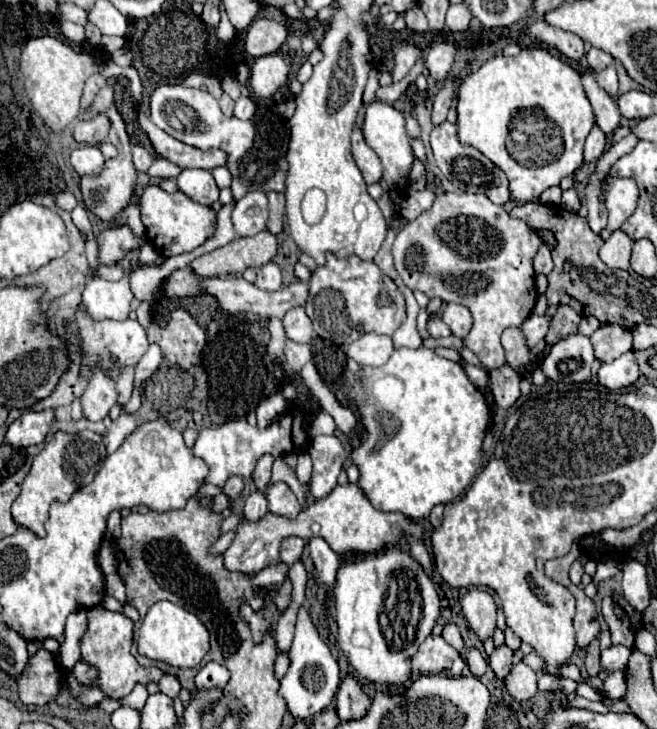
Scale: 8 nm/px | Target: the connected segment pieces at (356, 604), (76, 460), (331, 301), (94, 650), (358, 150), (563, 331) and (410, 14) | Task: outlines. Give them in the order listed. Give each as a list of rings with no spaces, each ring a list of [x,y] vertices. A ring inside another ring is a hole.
[[[392,544],[378,552],[350,552],[342,556],[334,584],[334,602],[338,642],[356,674],[372,684],[404,684],[410,678],[410,658],[440,616],[438,592],[414,556]]]
[[[84,430],[80,434],[64,434],[56,432],[52,440],[44,446],[44,450],[34,458],[28,476],[22,482],[22,492],[12,504],[12,518],[18,526],[28,528],[36,536],[44,538],[44,522],[48,520],[48,508],[52,502],[68,502],[70,496],[88,486],[106,458],[106,446],[102,436]]]
[[[328,252],[326,264],[312,272],[308,290],[306,314],[314,322],[314,332],[338,346],[350,344],[366,332],[390,336],[406,320],[404,294],[374,262],[364,262],[358,256],[336,258]]]
[[[94,606],[86,610],[88,614],[88,628],[84,636],[80,638],[80,650],[82,650],[82,662],[96,668],[96,688],[100,688],[110,698],[124,698],[132,692],[134,684],[150,684],[160,682],[162,670],[156,666],[144,668],[136,662],[136,658],[130,654],[132,646],[132,634],[134,634],[134,622],[122,614],[122,612],[110,612],[104,606]]]
[[[354,128],[352,132],[352,156],[356,160],[356,166],[360,168],[366,184],[376,184],[382,178],[382,164],[376,152],[364,142],[364,136],[360,128]]]
[[[560,306],[558,312],[554,314],[550,330],[546,334],[546,344],[556,344],[558,340],[564,340],[564,338],[576,334],[578,326],[580,326],[580,316],[572,308]]]
[[[418,6],[410,8],[404,16],[406,16],[406,28],[408,30],[412,30],[412,32],[426,32],[428,30],[426,16],[422,14],[422,10]]]

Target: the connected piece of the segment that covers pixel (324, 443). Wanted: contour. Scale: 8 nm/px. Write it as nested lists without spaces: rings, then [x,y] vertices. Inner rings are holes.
[[[320,434],[310,440],[308,452],[314,462],[310,492],[314,498],[326,498],[336,488],[338,474],[346,462],[346,450],[338,436]]]

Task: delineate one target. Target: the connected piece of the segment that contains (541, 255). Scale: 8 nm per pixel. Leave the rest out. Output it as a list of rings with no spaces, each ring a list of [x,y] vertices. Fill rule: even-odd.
[[[542,244],[534,256],[534,272],[536,274],[550,274],[554,268],[552,258],[550,258],[550,248],[546,244]]]

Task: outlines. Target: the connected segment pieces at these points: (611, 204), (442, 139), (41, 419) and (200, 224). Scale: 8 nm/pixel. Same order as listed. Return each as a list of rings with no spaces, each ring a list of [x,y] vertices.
[[[606,176],[602,184],[602,204],[608,210],[608,232],[618,230],[624,220],[636,210],[636,186],[630,186],[632,182],[626,178],[612,178]]]
[[[442,122],[438,126],[434,126],[432,134],[430,134],[430,144],[432,144],[432,152],[434,152],[434,160],[436,166],[440,168],[440,172],[460,190],[464,192],[472,192],[472,194],[484,194],[488,196],[494,204],[504,204],[510,202],[510,192],[508,192],[508,180],[504,176],[504,172],[500,168],[496,168],[482,152],[478,152],[472,146],[464,146],[458,142],[456,136],[456,124],[450,122]]]
[[[46,408],[42,412],[26,410],[20,418],[16,418],[6,432],[6,442],[18,448],[26,448],[30,444],[44,442],[52,422],[56,418],[56,408]]]
[[[146,186],[140,196],[140,212],[146,226],[146,242],[152,244],[154,250],[164,258],[192,252],[210,240],[216,230],[216,212],[210,206],[194,202],[180,190],[168,194],[160,186]]]

